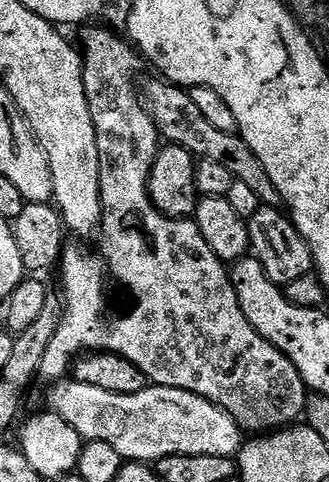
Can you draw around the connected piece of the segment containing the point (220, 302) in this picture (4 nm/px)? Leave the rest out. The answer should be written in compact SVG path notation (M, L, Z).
M88 24L79 31L81 34L78 46L82 51L84 60L86 104L90 104L90 120L94 120L94 128L98 136L100 208L102 211L98 227L100 247L97 248L96 254L91 254L90 251L83 250L80 246L72 246L72 244L64 247L64 253L58 263L58 275L60 274L60 282L64 285L62 313L58 328L54 332L54 338L50 340L50 344L46 347L46 354L42 356L39 377L41 379L52 378L51 380L63 379L67 375L64 374L67 370L69 373L74 360L81 357L85 352L117 354L123 358L131 358L133 360L148 358L146 373L155 385L165 386L166 388L178 388L210 400L215 406L226 411L240 425L241 431L271 432L299 423L305 417L310 391L304 385L302 376L298 376L298 368L294 368L294 364L290 364L290 360L286 360L286 356L282 352L278 352L278 348L274 348L274 344L270 344L265 340L250 324L250 320L246 320L246 316L238 304L238 292L234 292L234 284L232 283L229 267L221 258L214 256L214 251L210 249L210 244L206 244L206 240L202 240L202 232L198 232L196 221L192 218L167 218L166 215L158 212L158 208L154 208L154 204L148 195L148 181L150 180L150 172L154 166L156 153L160 151L162 139L160 129L154 124L154 120L148 114L147 105L145 105L141 95L138 93L138 83L141 81L140 65L142 65L140 51L128 41L127 37L120 35L119 38L114 31L107 30L104 26L96 25L100 24Z

